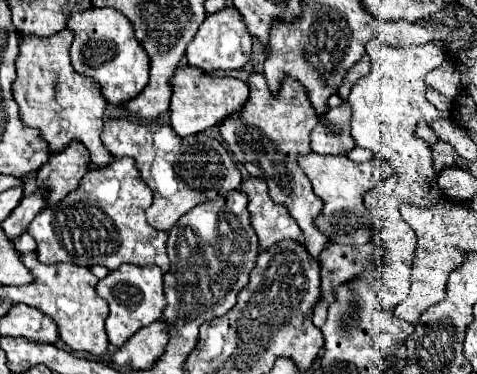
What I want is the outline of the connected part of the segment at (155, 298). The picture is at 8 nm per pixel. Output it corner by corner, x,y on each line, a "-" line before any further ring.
123,264
121,268
109,272
103,280
97,284
97,294
107,300
111,314
105,322
109,342
115,348
121,348
135,332
145,328
147,324
153,324
155,320
161,320
161,314
165,310
165,294
163,294
163,272
159,266
135,266
135,264

